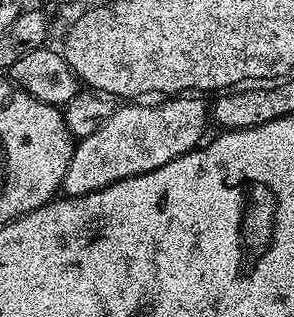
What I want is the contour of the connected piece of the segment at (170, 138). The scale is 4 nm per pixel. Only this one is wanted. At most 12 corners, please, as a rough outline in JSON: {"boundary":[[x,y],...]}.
{"boundary":[[126,103],[75,144],[61,192],[100,191],[199,148],[208,105]]}

